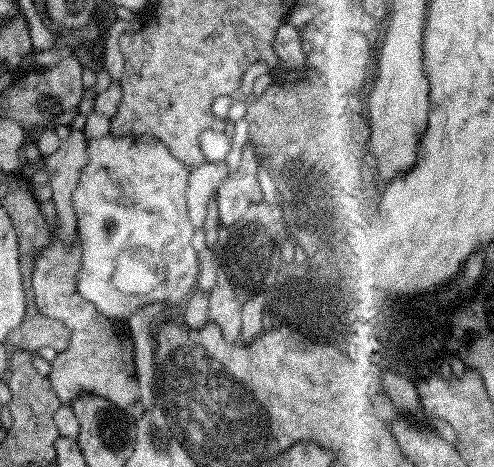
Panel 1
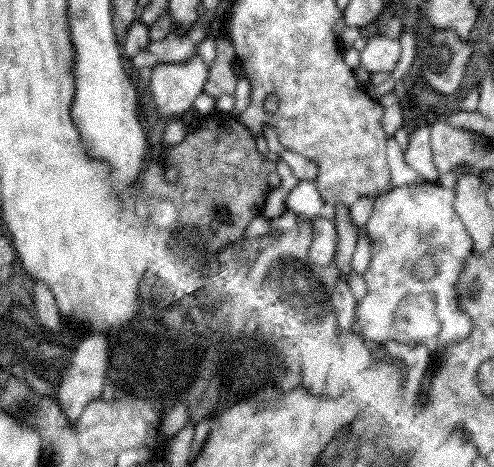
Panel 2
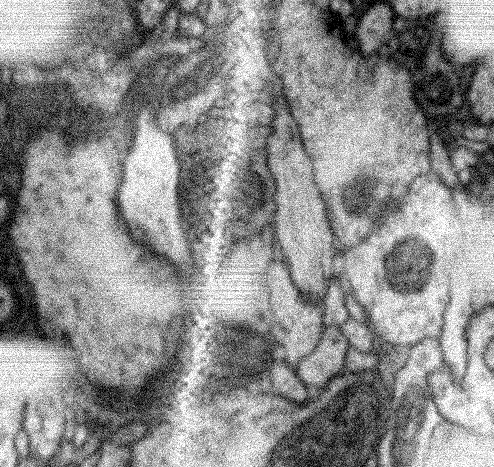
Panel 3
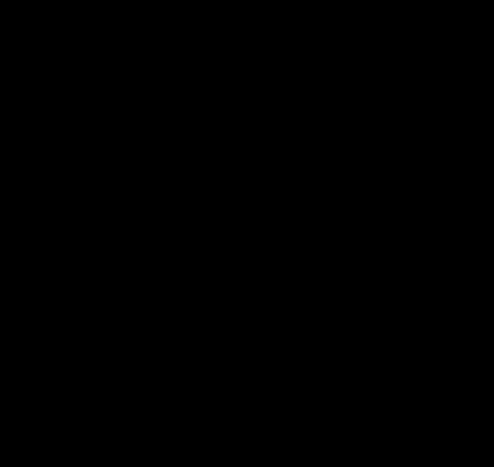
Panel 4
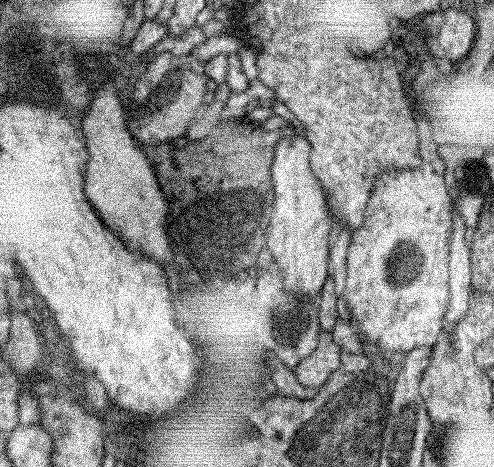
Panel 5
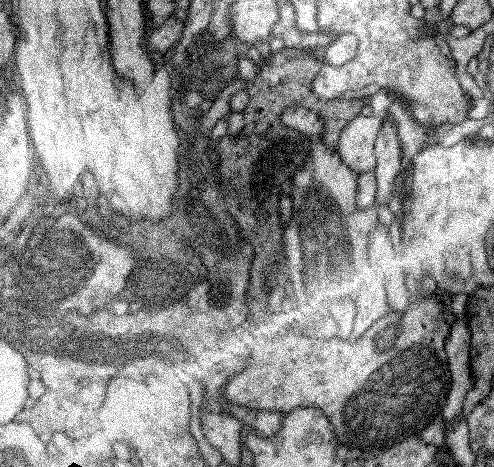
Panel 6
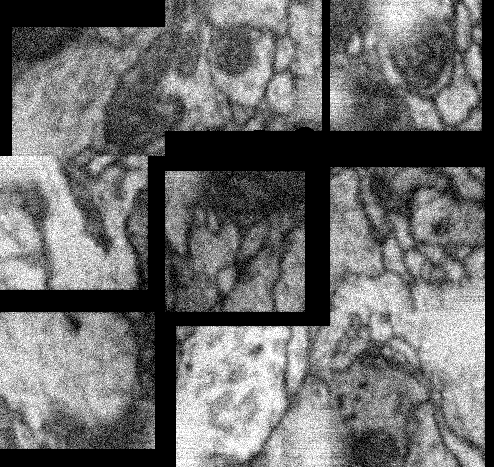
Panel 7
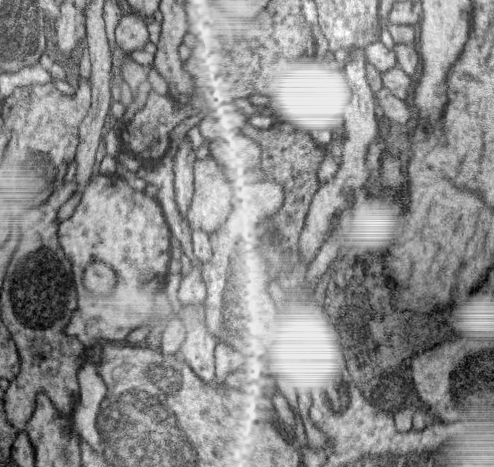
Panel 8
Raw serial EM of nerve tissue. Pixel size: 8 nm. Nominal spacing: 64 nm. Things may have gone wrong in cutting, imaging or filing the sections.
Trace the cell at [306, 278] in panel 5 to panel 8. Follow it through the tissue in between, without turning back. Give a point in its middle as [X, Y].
[200, 244]

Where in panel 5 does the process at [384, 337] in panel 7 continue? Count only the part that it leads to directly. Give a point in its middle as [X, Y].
[236, 77]

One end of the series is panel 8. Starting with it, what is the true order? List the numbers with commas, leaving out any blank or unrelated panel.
8, 6, 2, 1, 7, 5, 3

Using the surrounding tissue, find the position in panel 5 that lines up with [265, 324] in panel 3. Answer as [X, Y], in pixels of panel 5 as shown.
[263, 339]

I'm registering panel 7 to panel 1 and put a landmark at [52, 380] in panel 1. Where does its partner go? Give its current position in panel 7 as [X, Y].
[291, 3]

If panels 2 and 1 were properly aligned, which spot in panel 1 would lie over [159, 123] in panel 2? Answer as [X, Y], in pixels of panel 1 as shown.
[360, 90]

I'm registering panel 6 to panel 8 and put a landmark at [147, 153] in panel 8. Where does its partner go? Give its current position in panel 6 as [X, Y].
[433, 115]

